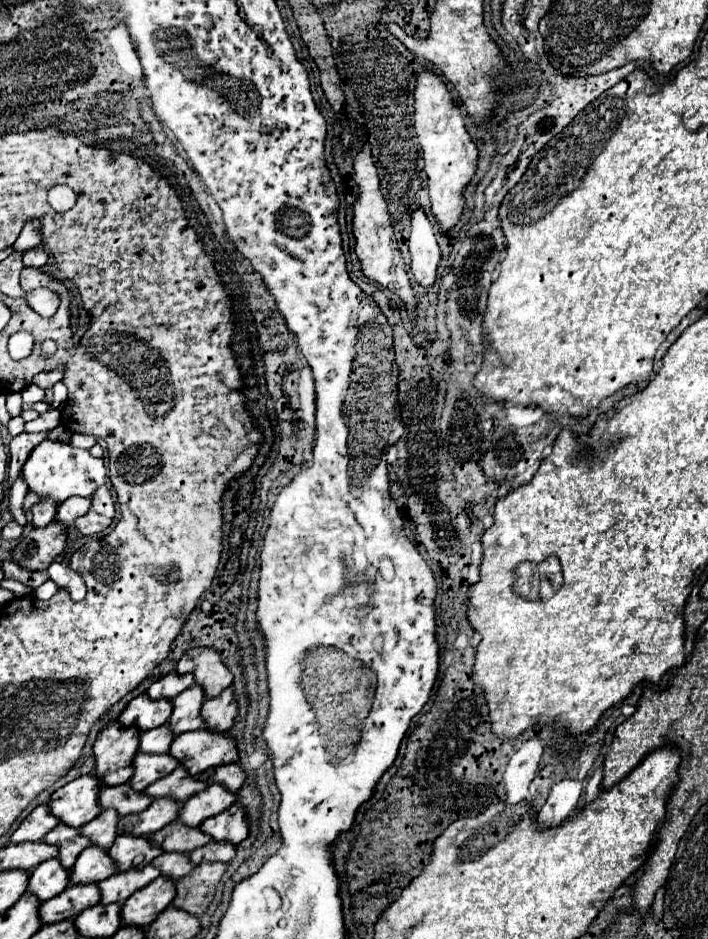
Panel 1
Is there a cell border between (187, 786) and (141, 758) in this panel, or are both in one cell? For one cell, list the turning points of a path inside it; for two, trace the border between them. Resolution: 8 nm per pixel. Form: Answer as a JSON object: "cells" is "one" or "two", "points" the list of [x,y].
{"cells":"two","points":[[143,792],[152,783],[155,783],[158,779],[163,779],[181,764]]}

